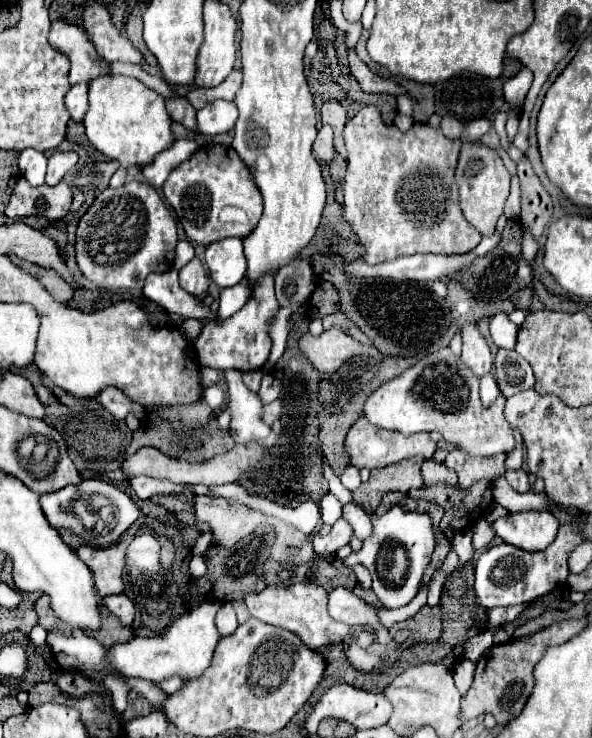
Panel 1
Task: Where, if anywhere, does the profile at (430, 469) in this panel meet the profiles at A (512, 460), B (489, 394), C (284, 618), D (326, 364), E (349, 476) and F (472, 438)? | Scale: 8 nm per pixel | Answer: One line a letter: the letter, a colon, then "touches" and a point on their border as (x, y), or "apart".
A: apart
B: apart
C: apart
D: apart
E: apart
F: apart

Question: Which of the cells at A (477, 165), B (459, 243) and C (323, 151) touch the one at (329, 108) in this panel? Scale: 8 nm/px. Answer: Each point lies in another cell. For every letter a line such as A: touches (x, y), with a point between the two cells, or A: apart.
A: apart
B: touches (343, 138)
C: touches (333, 135)

